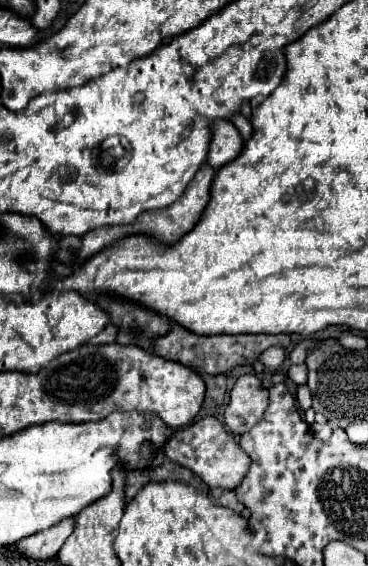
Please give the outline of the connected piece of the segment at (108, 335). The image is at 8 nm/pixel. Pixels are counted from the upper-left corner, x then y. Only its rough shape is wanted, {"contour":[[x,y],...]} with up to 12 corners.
{"contour":[[112,324],[106,326],[98,336],[94,336],[94,344],[114,342],[118,328]]}

